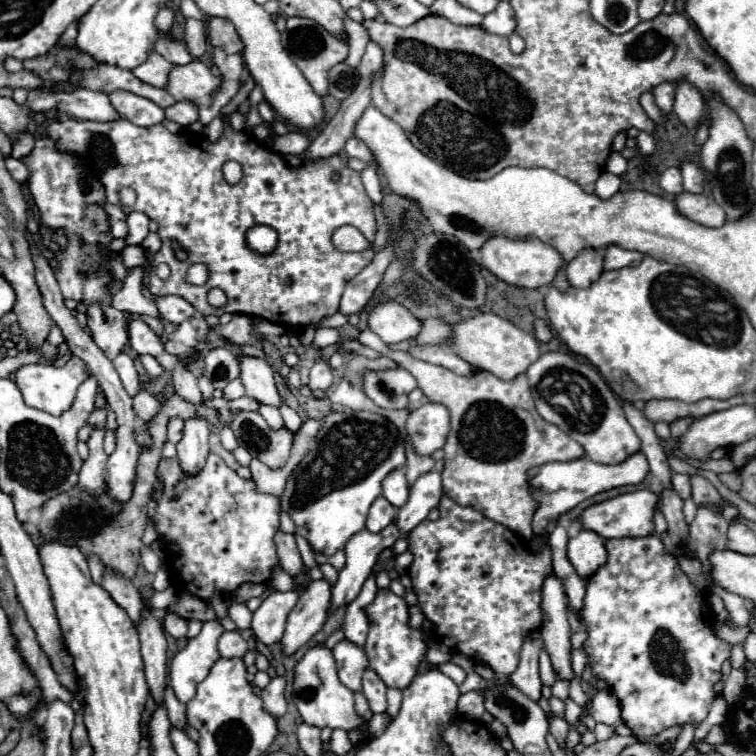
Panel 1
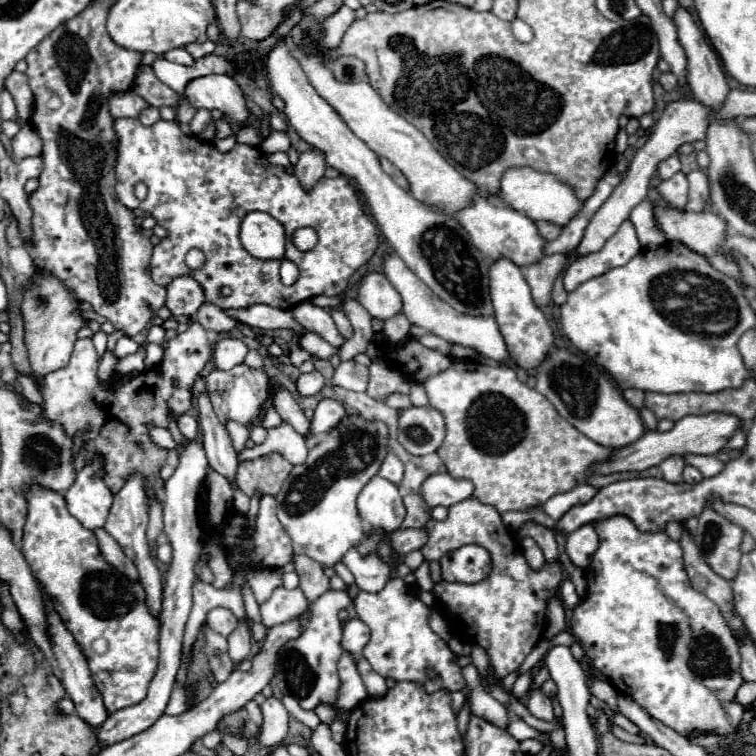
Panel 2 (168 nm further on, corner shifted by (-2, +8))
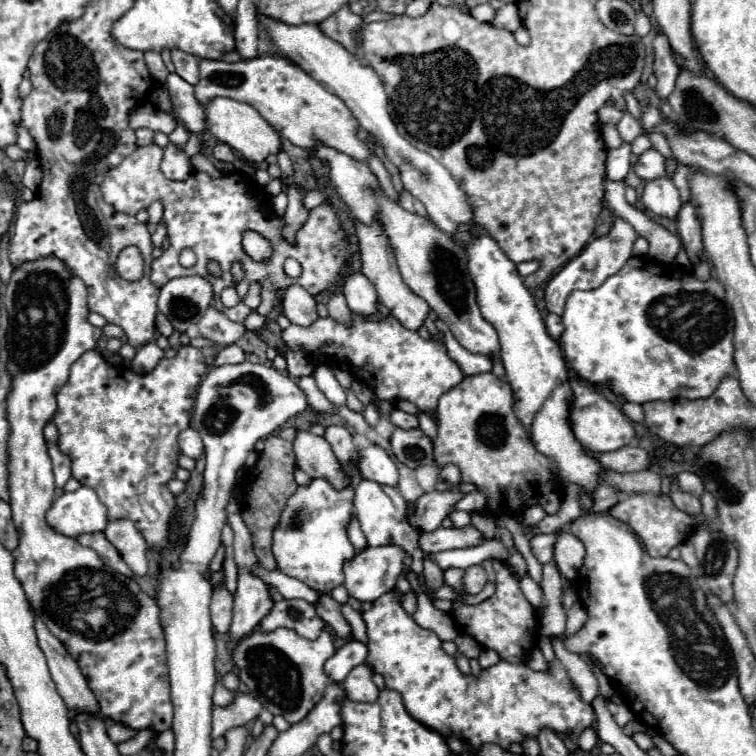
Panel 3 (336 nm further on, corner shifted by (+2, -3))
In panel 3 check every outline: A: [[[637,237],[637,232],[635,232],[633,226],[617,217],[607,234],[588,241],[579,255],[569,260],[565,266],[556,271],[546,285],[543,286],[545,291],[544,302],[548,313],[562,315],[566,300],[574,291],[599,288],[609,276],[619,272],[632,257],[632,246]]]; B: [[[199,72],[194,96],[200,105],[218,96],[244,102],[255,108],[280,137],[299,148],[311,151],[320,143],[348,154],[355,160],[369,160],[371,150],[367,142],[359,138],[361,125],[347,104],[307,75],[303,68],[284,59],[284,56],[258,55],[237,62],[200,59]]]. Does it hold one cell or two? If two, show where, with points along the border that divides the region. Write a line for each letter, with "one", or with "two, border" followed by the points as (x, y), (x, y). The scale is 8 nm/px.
A: one
B: one

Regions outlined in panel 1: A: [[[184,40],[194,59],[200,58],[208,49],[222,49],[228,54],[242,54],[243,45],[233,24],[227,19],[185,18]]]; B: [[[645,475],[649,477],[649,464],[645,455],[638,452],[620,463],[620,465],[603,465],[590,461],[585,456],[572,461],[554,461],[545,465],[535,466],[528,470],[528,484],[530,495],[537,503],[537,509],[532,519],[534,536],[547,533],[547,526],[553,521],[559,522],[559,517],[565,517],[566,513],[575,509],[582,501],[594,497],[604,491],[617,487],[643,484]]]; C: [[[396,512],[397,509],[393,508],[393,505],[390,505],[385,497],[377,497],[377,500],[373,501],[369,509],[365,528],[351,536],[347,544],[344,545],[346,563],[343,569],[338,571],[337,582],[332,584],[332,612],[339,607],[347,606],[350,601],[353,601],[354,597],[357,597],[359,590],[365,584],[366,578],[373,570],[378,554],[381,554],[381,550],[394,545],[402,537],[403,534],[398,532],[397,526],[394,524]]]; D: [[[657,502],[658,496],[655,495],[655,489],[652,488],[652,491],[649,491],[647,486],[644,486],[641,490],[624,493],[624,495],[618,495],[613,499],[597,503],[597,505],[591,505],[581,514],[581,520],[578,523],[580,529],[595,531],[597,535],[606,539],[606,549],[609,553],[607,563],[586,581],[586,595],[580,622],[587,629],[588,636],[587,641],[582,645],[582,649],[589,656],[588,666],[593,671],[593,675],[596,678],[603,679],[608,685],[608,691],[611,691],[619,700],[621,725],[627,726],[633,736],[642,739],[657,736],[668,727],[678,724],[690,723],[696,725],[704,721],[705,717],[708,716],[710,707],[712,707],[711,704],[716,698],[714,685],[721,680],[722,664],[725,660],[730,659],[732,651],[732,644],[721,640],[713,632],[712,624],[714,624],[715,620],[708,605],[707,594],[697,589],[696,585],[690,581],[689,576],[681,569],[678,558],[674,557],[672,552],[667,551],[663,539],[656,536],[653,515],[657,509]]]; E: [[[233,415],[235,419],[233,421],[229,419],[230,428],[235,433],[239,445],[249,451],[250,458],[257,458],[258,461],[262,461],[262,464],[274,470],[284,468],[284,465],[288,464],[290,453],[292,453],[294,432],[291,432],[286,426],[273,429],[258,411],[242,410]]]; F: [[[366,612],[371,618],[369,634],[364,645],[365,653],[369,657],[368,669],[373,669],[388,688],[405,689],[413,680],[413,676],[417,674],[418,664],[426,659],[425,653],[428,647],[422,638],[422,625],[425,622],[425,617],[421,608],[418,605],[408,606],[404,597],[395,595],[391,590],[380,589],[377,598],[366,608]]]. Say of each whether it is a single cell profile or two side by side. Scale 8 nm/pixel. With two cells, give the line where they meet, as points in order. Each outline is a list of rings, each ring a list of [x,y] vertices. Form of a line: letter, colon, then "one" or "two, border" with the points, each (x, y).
A: two, border (207, 19), (205, 22), (205, 36), (209, 48)
B: one
C: two, border (393, 524), (388, 524), (379, 532), (371, 532), (365, 528)
D: two, border (654, 533), (644, 536), (609, 538), (606, 540)
E: one
F: two, border (408, 606), (407, 624), (421, 630)

